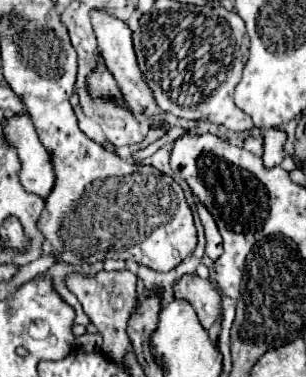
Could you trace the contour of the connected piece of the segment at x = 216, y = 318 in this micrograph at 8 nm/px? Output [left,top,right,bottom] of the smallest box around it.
[173,273,223,331]

